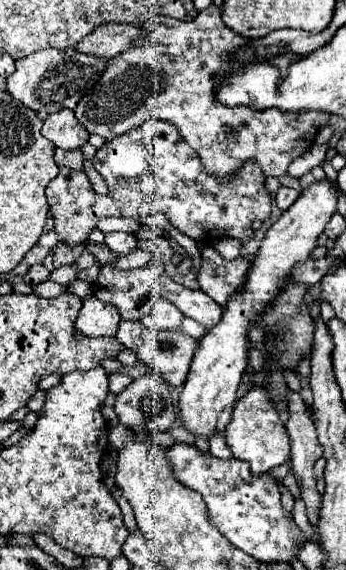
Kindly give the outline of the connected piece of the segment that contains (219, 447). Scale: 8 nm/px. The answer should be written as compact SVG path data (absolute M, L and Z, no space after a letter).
M218 433L218 435L212 435L208 437L208 443L210 443L210 453L220 457L220 459L230 459L232 453L230 453L230 447L226 445L226 435L224 433Z

